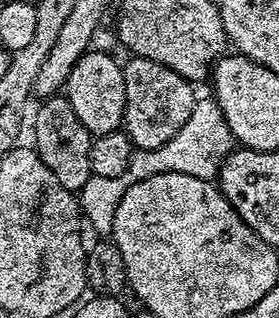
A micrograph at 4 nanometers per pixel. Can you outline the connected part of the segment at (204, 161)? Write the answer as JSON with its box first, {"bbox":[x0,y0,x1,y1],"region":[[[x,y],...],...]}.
{"bbox":[80,99,235,237],"region":[[[195,99],[192,114],[188,114],[188,122],[184,122],[184,126],[180,126],[180,130],[176,130],[176,134],[171,140],[164,142],[164,146],[151,152],[137,151],[135,157],[128,162],[128,170],[121,172],[117,178],[100,178],[90,175],[88,182],[84,182],[80,193],[81,215],[89,227],[91,224],[99,232],[97,234],[99,237],[109,237],[114,231],[116,206],[120,206],[120,198],[124,198],[130,184],[165,172],[188,174],[192,178],[213,181],[222,169],[223,162],[231,152],[235,151],[235,148],[234,135],[217,100]]]}

